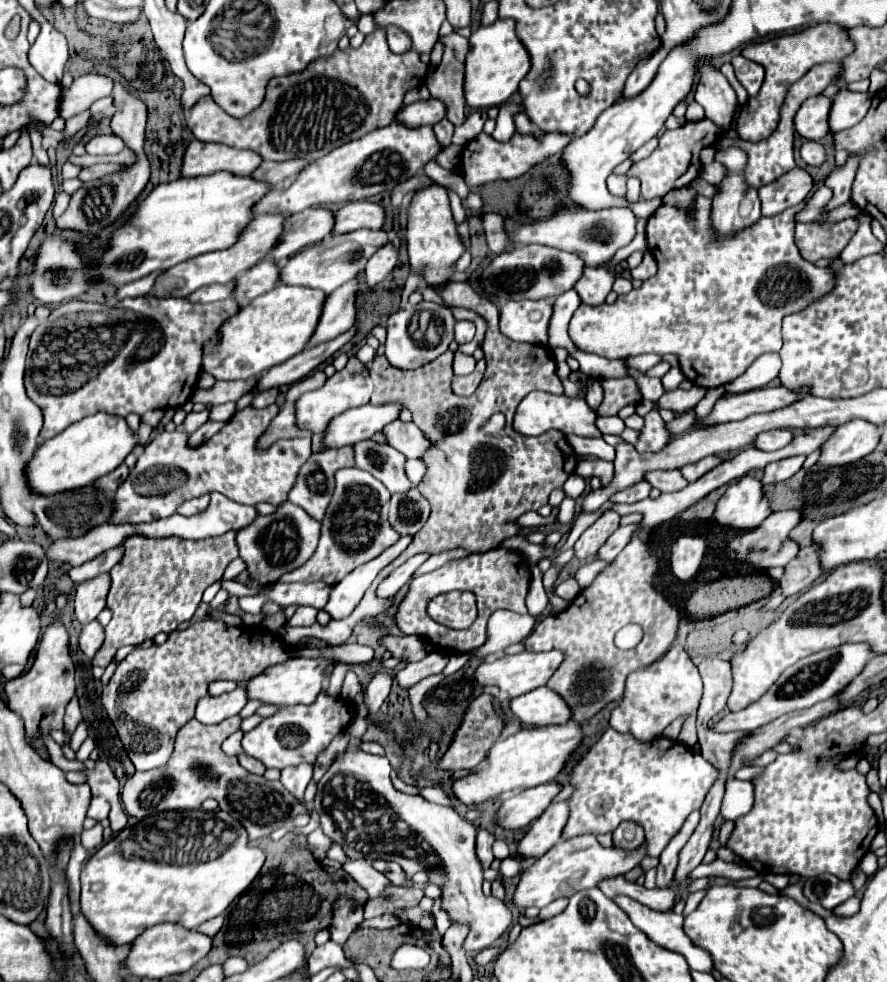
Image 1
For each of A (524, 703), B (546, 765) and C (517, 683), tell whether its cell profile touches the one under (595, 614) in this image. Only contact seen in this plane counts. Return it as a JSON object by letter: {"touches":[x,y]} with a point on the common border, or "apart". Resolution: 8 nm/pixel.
{"A":{"touches":[562,699]},"B":{"touches":[576,721]},"C":{"touches":[548,650]}}

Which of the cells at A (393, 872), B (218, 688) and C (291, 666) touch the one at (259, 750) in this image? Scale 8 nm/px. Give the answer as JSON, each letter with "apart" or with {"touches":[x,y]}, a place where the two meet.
{"A":"apart","B":"apart","C":{"touches":[304,704]}}

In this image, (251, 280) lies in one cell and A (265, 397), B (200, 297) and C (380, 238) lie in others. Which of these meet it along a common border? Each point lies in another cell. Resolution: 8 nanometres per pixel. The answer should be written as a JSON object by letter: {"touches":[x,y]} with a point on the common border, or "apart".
{"A":"apart","B":{"touches":[231,288]},"C":{"touches":[278,275]}}

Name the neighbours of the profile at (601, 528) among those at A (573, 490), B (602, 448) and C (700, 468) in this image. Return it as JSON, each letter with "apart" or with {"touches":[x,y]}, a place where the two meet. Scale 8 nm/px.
{"A":"apart","B":"apart","C":"apart"}

